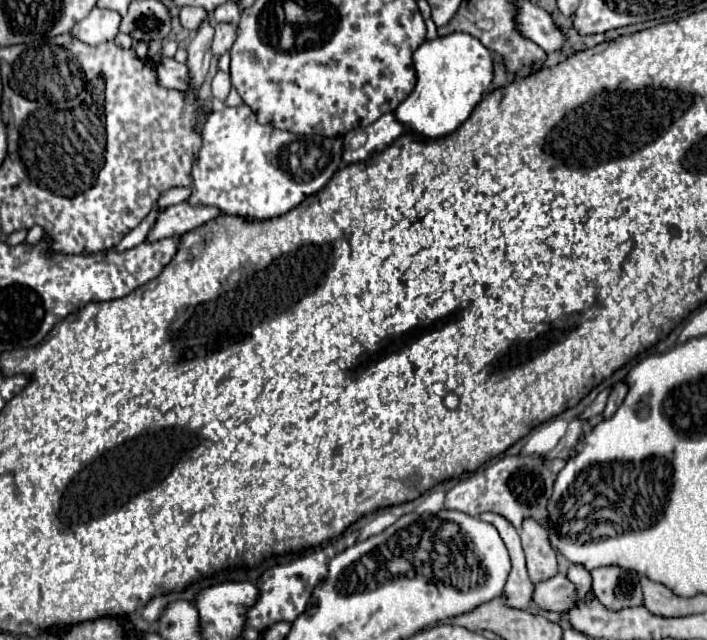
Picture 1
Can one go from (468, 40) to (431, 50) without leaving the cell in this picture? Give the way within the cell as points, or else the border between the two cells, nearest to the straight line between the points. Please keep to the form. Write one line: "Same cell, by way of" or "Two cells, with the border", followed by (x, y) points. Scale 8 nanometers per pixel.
Same cell, by way of (451, 53)

